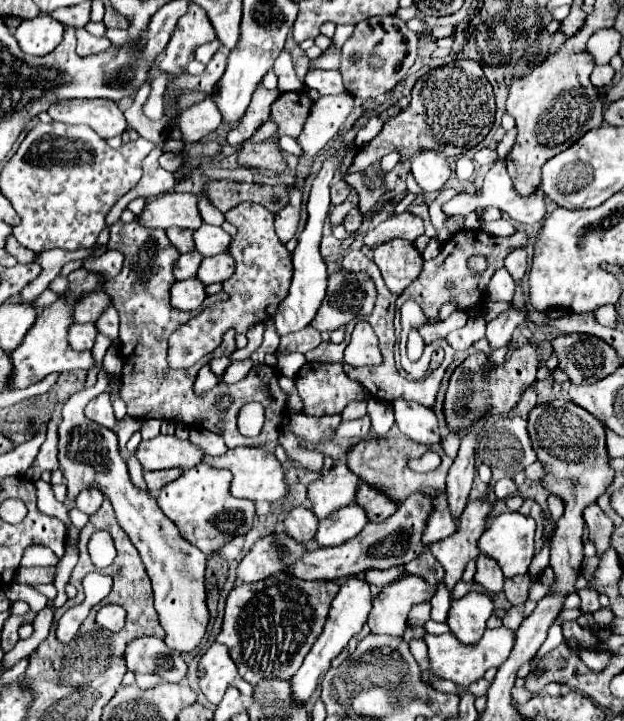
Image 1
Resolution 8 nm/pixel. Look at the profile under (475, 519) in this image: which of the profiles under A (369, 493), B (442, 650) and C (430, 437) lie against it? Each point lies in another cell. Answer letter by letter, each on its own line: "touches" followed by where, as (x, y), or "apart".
A: apart
B: apart
C: apart

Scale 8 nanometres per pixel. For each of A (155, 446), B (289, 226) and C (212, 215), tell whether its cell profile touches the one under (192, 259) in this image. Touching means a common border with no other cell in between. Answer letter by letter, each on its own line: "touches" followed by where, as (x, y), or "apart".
A: apart
B: apart
C: apart

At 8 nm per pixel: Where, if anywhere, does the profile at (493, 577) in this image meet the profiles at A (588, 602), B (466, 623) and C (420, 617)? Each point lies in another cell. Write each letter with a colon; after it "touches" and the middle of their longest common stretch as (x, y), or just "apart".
A: apart
B: touches (487, 594)
C: apart

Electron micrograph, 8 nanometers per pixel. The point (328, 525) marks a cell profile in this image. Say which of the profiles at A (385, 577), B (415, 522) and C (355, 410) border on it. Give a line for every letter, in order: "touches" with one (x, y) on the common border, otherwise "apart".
A: apart
B: touches (346, 540)
C: apart

